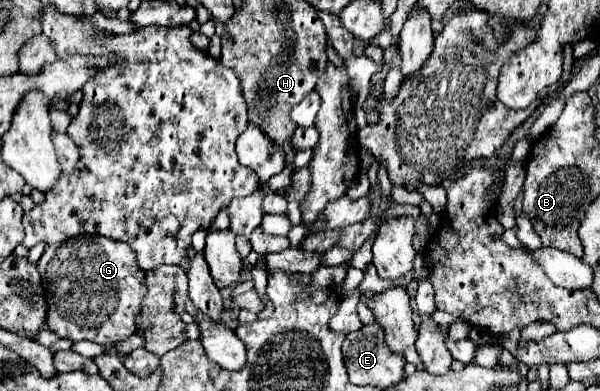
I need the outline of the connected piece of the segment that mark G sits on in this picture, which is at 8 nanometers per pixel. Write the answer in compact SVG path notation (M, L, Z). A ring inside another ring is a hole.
M79 235L63 243L47 245L37 265L47 293L47 329L71 341L89 339L99 345L119 343L121 339L135 333L135 315L139 313L141 299L145 297L147 287L143 279L145 271L137 267L135 255L127 243L113 241L101 235Z

